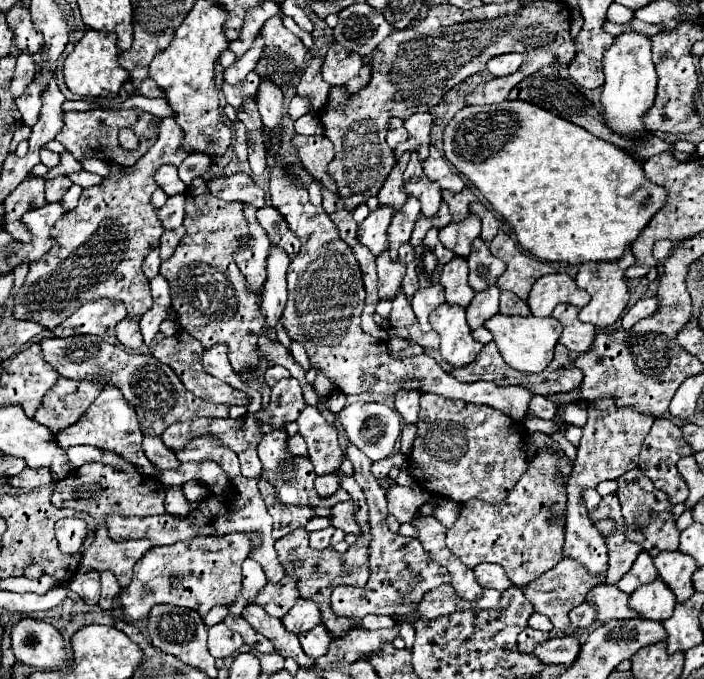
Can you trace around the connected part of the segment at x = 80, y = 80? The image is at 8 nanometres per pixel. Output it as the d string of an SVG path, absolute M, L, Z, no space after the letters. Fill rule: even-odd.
M89 29L83 35L83 39L75 45L71 55L65 59L63 75L69 91L81 97L115 97L123 83L129 79L129 73L117 63L117 57L119 57L117 35Z

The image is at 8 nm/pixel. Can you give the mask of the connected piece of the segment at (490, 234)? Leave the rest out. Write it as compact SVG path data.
M487 211L483 215L483 231L481 231L481 239L483 241L491 241L499 231L499 217L493 211Z

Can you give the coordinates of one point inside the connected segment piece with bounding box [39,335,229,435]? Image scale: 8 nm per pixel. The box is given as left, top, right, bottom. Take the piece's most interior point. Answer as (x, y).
(159, 398)

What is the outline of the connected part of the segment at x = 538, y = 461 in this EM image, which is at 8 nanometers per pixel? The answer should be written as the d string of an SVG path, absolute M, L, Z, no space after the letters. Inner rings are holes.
M539 451L505 501L499 505L478 499L463 503L459 519L447 531L447 547L471 569L479 563L497 563L515 585L527 585L563 559L565 505L567 493L561 475L557 475L557 459Z

